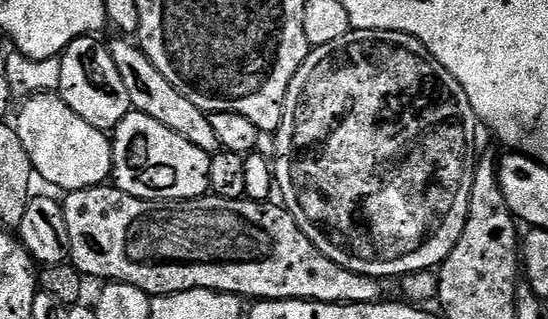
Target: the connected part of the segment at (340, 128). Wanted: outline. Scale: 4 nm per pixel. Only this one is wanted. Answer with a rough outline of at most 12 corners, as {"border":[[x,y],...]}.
{"border":[[418,40],[313,46],[281,204],[362,277],[437,270],[480,122]]}

